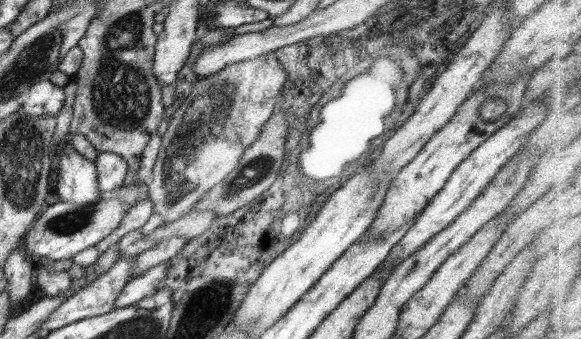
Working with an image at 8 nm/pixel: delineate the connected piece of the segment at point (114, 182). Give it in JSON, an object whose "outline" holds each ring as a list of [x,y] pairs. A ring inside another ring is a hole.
{"outline":[[[98,152],[97,161],[94,162],[97,172],[97,184],[101,192],[116,191],[125,186],[128,174],[127,161],[112,152]]]}

